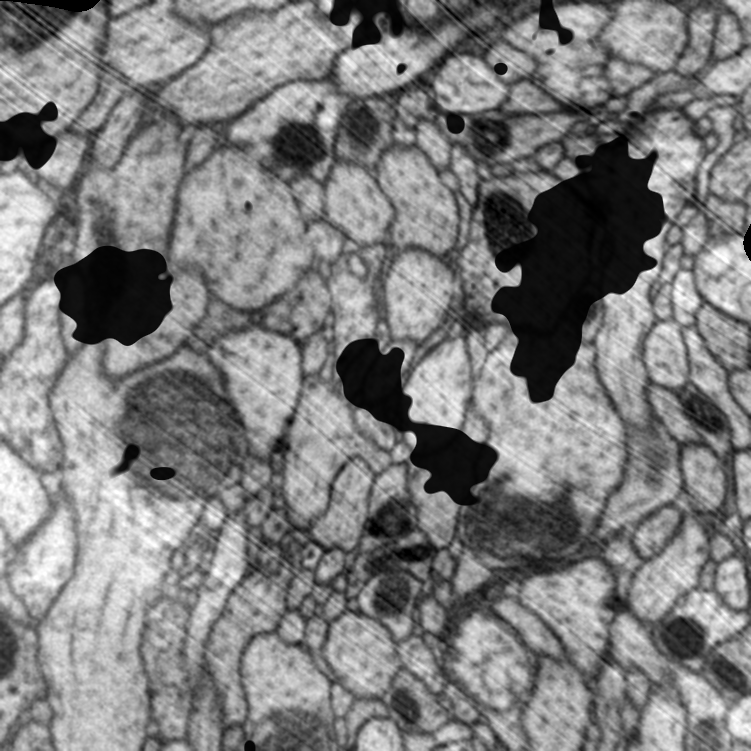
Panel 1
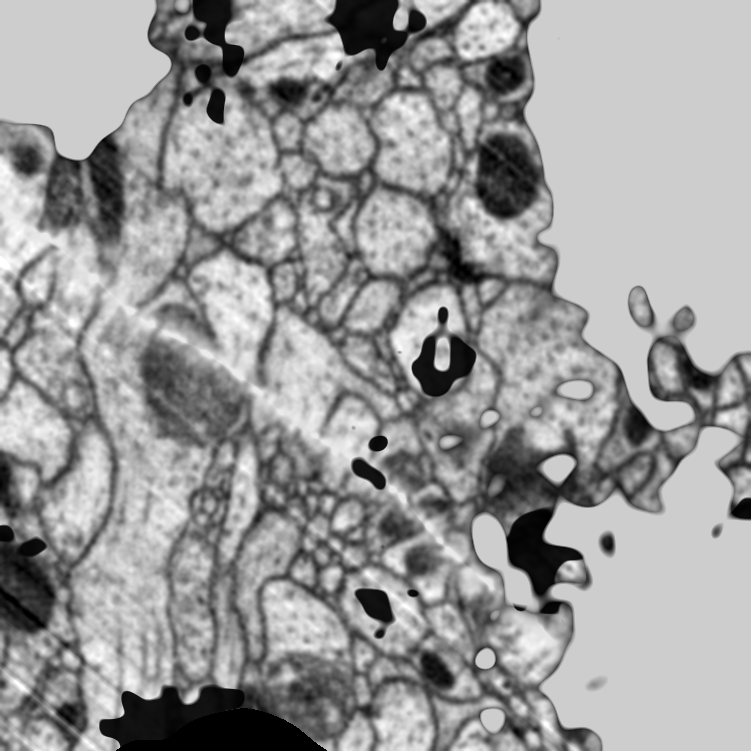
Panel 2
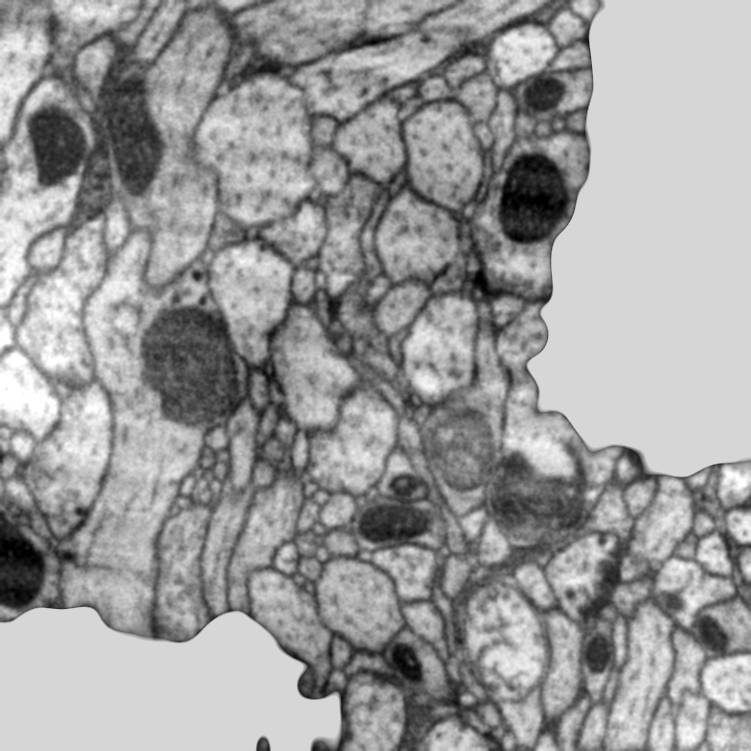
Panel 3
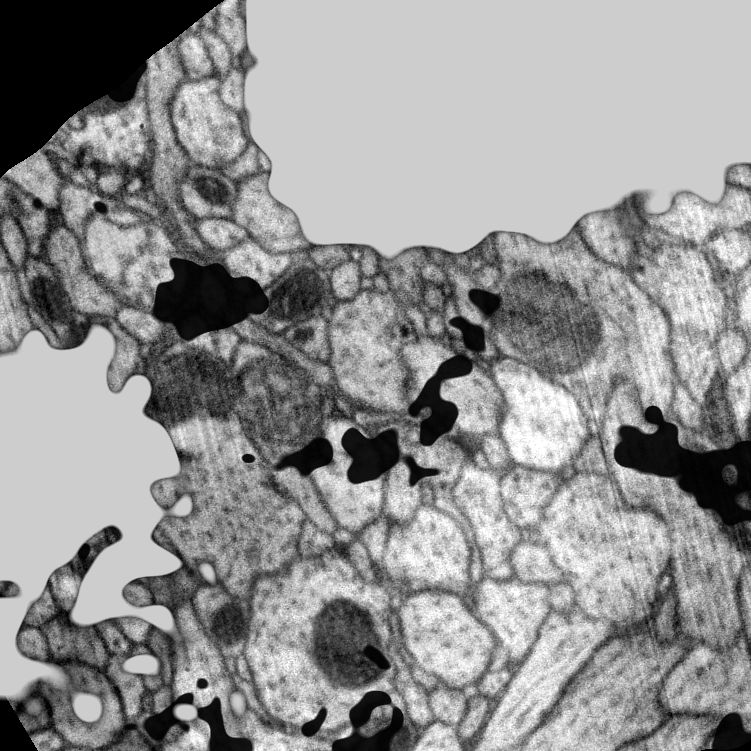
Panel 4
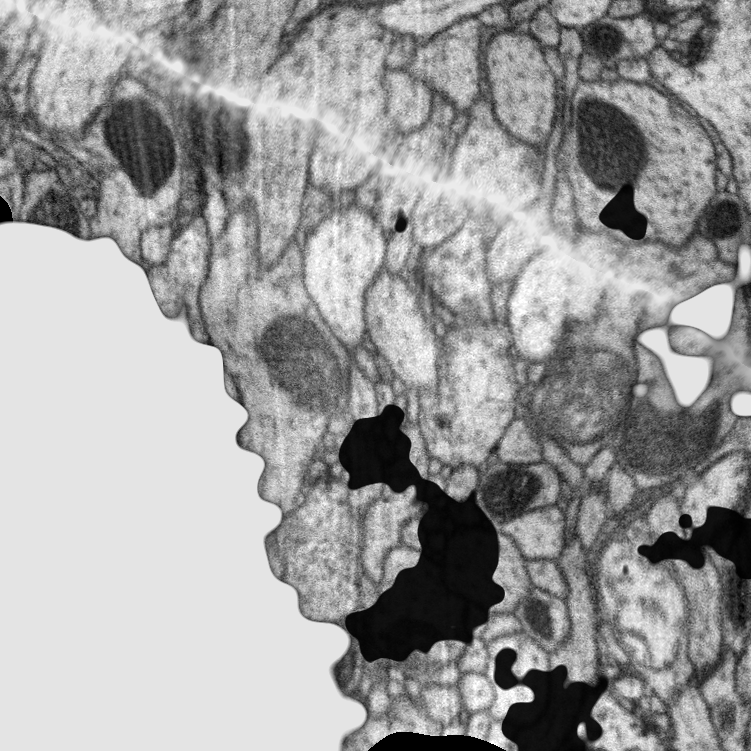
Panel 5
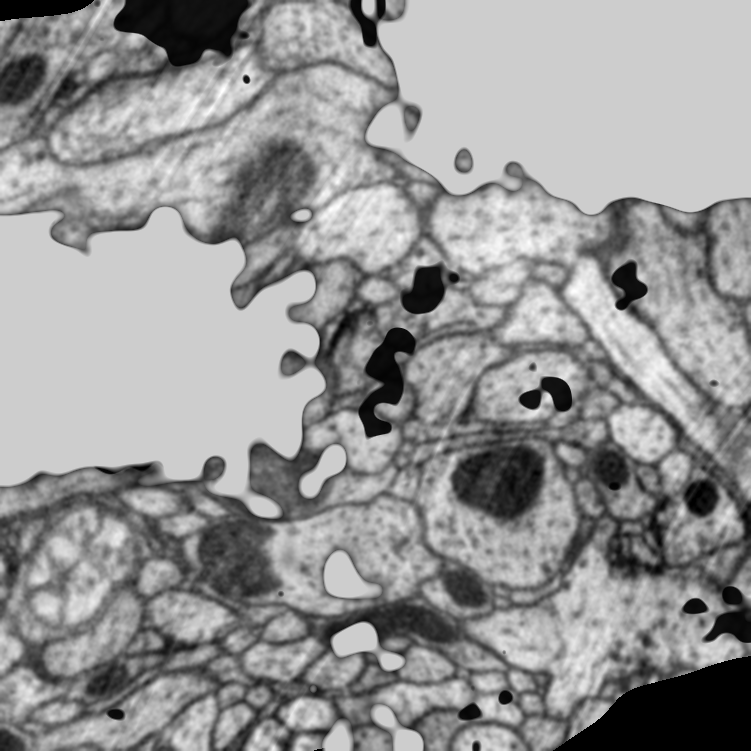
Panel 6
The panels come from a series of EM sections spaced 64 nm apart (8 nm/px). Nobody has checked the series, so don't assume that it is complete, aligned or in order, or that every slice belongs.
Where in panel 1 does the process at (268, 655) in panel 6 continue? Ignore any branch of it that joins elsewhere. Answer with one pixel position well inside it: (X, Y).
(678, 570)

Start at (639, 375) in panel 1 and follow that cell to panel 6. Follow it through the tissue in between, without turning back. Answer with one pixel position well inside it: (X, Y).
(604, 623)

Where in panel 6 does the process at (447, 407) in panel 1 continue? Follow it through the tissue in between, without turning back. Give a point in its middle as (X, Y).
(363, 443)

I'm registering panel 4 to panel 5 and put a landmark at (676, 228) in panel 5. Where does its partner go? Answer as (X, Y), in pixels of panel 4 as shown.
(268, 598)

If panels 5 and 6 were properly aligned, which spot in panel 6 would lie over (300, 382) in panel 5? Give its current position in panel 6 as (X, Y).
(240, 190)

